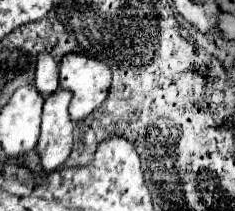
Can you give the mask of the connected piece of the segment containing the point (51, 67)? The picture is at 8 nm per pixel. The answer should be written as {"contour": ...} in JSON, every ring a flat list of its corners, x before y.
{"contour":[[41,52,37,58,37,72,35,72,35,88,43,94,49,96,57,90,59,86,59,64,47,54]]}

